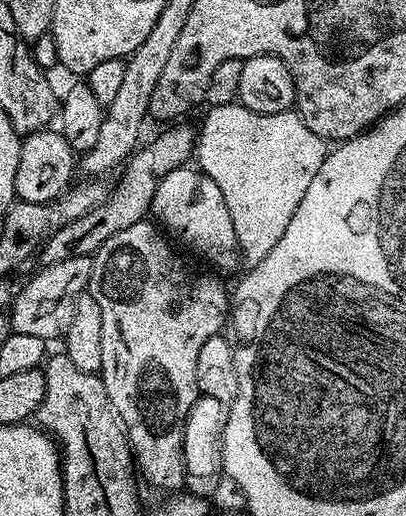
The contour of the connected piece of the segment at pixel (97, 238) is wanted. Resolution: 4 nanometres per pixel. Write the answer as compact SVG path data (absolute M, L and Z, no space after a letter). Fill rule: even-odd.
M187 122L164 127L167 129L160 136L153 137L147 145L144 143L142 147L132 152L126 163L122 165L123 177L119 180L119 189L116 192L114 189L103 203L86 212L81 218L69 222L63 228L58 228L49 239L43 241L37 253L38 263L40 265L56 264L70 256L91 256L98 252L100 246L109 238L113 238L113 234L144 219L151 212L153 194L157 194L157 186L161 186L161 178L165 178L165 174L173 170L184 167L190 161L187 159L190 156L192 159L196 151L196 129L183 123Z

